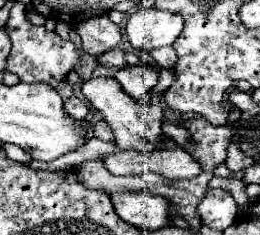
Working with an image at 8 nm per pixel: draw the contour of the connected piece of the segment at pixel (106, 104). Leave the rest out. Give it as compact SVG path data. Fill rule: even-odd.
M162 68L158 83L152 92L154 94L150 97L149 106L143 106L141 102L137 102L135 98L127 96L127 92L121 90L121 84L115 78L91 78L83 84L83 96L93 104L93 108L97 108L107 124L111 126L111 130L115 132L115 142L123 148L123 150L139 150L143 154L151 154L153 150L159 148L159 136L161 136L161 120L163 120L163 108L159 106L161 92L166 91L174 82L175 77L172 70ZM154 96L159 96L154 99Z

